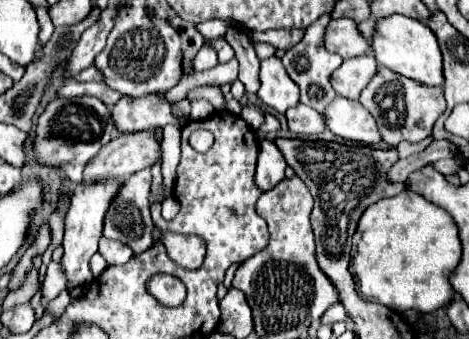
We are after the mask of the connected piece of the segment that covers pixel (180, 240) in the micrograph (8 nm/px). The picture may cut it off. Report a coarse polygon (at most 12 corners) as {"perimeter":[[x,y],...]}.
{"perimeter":[[161,232],[153,240],[161,240],[173,262],[189,268],[202,265],[205,240],[201,236]]}

